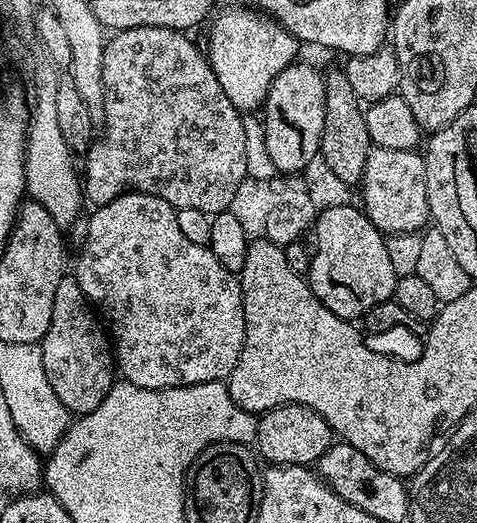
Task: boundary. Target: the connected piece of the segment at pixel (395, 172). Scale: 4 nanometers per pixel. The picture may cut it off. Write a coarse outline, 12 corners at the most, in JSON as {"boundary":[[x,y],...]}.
{"boundary":[[371,146],[366,215],[390,235],[430,219],[426,160]]}

